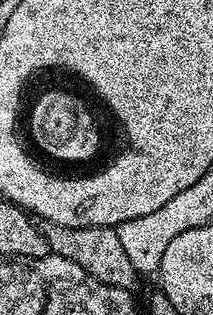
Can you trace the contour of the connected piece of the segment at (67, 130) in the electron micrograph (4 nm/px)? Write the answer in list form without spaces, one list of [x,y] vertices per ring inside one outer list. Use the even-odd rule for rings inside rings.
[[[61,88],[47,90],[34,104],[32,101],[27,114],[27,132],[32,145],[58,163],[85,164],[96,156],[101,146],[101,136],[88,106],[77,95]]]

